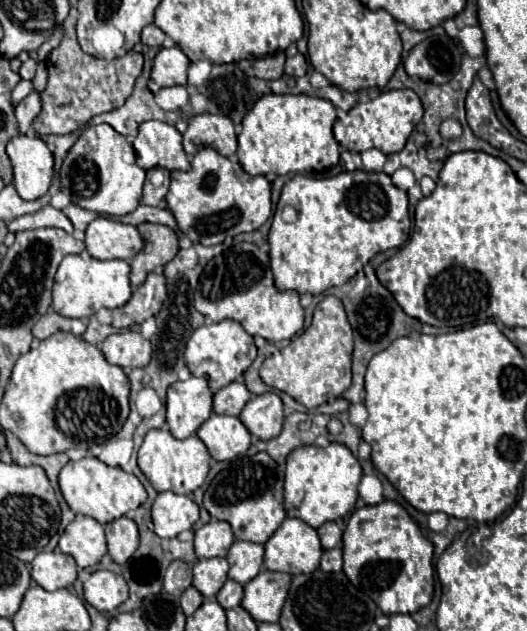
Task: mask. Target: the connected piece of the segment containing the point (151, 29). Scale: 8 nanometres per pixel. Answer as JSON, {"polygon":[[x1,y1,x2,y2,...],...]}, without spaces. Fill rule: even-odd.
{"polygon":[[146,25,142,29,142,43,148,47,162,47,166,41,166,33,156,25]]}

